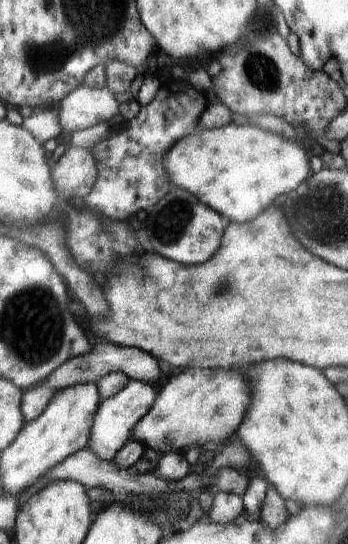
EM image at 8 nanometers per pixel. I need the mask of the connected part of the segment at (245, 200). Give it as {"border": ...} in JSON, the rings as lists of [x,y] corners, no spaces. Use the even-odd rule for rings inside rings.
{"border":[[[231,122],[215,129],[199,128],[194,134],[189,134],[177,142],[164,157],[164,166],[173,185],[187,190],[219,215],[228,216],[232,221],[247,223],[271,206],[276,197],[288,194],[306,182],[313,172],[310,159],[293,137],[265,131],[263,127],[256,125],[236,126]]]}

